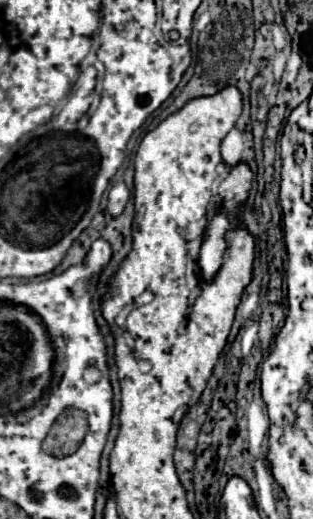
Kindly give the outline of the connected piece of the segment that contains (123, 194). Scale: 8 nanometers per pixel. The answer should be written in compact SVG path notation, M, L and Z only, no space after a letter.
M123 181L115 183L108 195L107 211L112 217L119 216L125 209L127 201L130 200L131 191L125 187Z

